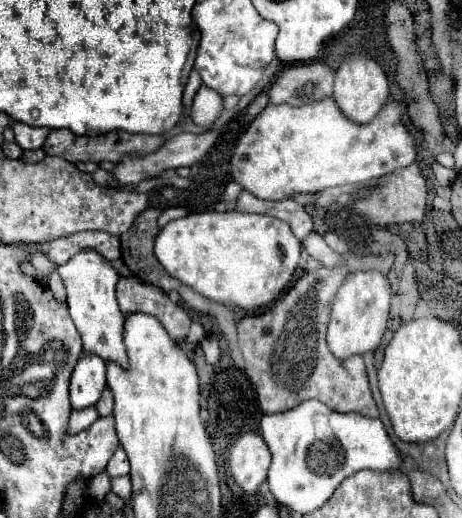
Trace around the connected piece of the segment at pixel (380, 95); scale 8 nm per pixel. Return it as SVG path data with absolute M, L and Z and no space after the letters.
M356 52L350 58L346 58L336 72L334 100L348 120L356 124L368 124L380 114L380 110L390 100L390 82L374 58L366 58Z

